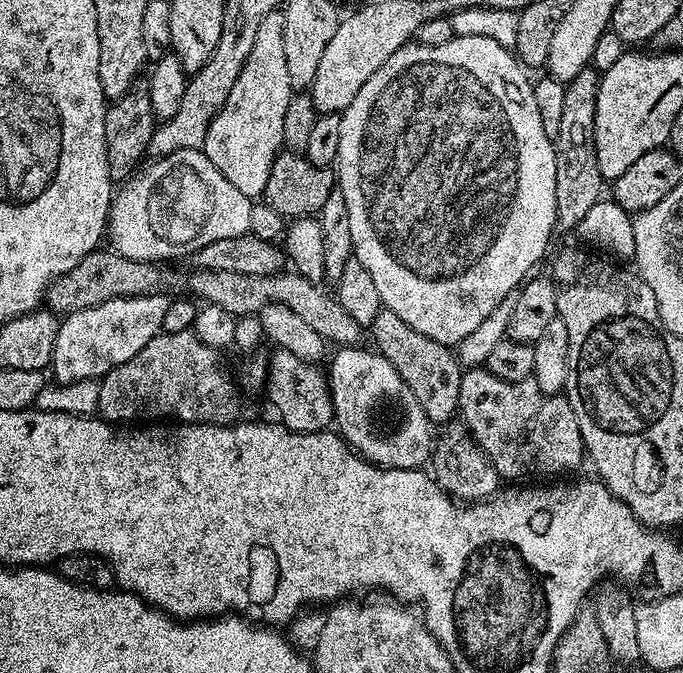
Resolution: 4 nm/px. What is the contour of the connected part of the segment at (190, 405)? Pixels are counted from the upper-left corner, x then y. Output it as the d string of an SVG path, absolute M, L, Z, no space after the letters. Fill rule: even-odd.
M192 330L155 336L130 362L111 368L99 381L96 412L117 426L160 422L163 416L172 416L168 418L182 424L237 423L241 393L237 381L228 377L220 356Z

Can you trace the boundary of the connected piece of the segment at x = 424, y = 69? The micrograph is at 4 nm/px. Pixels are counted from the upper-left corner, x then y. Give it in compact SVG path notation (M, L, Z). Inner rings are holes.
M453 35L452 40L442 46L409 42L390 54L390 58L386 58L386 62L382 62L382 66L378 66L370 78L366 78L366 86L358 90L354 102L350 102L340 116L334 171L338 191L346 198L346 206L350 210L354 258L362 262L370 278L374 278L381 305L394 310L402 322L414 326L418 334L434 338L434 342L455 346L462 342L462 338L466 338L466 334L474 334L474 330L478 330L483 320L494 311L494 306L498 306L506 294L517 291L529 279L533 271L531 268L543 258L552 240L552 231L557 231L554 198L556 146L553 137L542 130L542 118L538 114L538 105L534 103L533 81L528 80L527 75L529 73L515 55L491 38Z

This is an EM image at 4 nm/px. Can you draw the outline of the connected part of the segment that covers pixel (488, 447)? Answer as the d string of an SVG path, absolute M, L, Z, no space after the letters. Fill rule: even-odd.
M487 367L467 369L460 378L458 416L478 447L490 458L496 473L505 481L524 482L527 476L564 478L567 472L585 463L582 430L578 430L578 418L574 418L567 395L543 392L538 382L531 378L522 382L506 382L488 372Z

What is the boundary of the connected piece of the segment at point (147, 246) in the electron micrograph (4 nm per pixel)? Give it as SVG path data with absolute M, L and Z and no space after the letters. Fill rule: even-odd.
M201 149L174 150L174 154L153 159L151 163L149 168L141 167L121 187L125 188L113 195L106 229L107 239L112 239L111 251L135 260L170 262L174 256L191 257L202 246L218 242L218 238L238 238L248 232L253 201L222 175Z

